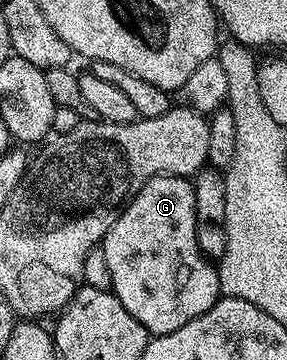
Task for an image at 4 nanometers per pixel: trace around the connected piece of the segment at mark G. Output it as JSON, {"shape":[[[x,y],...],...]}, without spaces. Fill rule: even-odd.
{"shape":[[[167,175],[144,183],[100,247],[112,275],[110,289],[151,335],[184,327],[218,301],[218,270],[198,246],[194,186],[187,178]]]}

